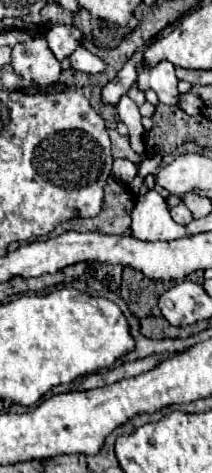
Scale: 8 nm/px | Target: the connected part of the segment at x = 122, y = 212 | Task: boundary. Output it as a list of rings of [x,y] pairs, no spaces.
[[[108,178],[106,182],[106,194],[104,194],[104,208],[94,218],[72,218],[62,224],[58,224],[50,236],[56,238],[68,230],[76,232],[102,232],[102,234],[124,234],[130,232],[130,212],[134,208],[132,192],[120,184],[114,178]]]

